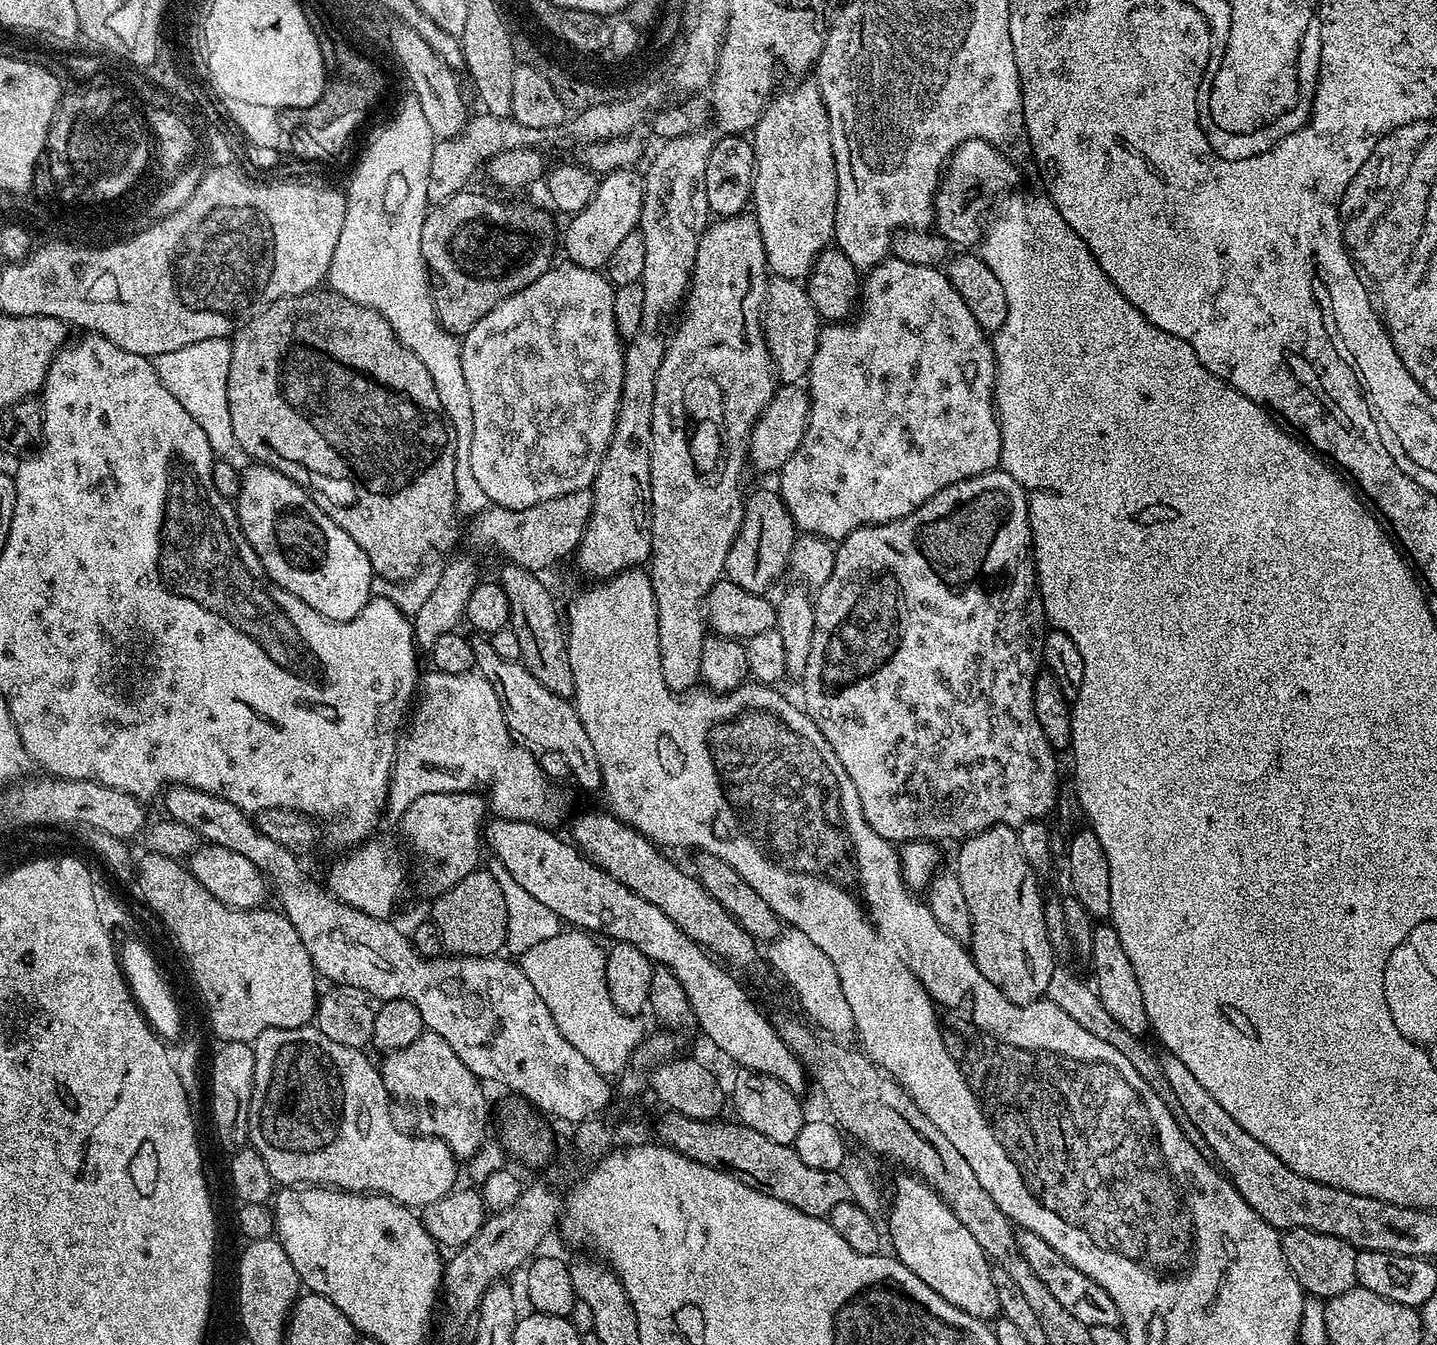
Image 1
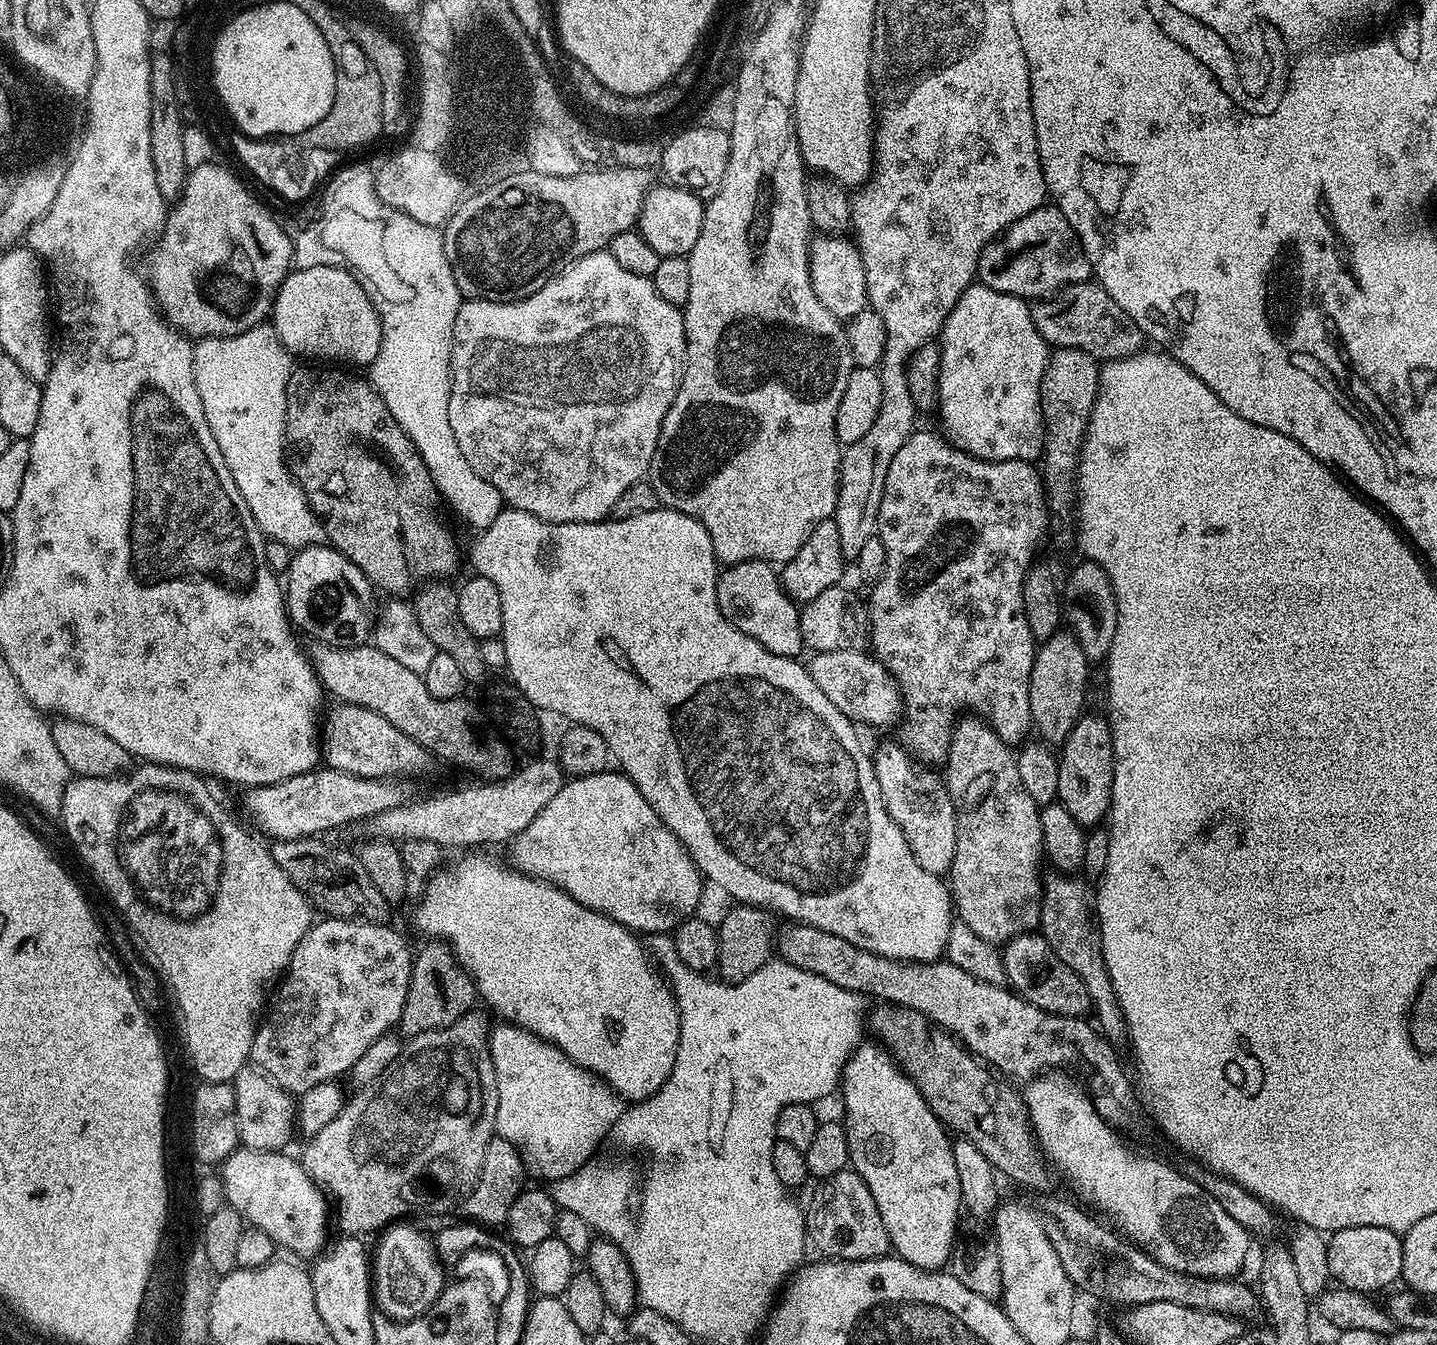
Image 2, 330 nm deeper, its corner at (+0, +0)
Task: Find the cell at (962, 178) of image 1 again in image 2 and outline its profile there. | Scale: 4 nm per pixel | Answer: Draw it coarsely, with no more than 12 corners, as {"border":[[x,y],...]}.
{"border":[[1041,206],[985,245],[990,290],[1047,298],[1092,267],[1070,222]]}

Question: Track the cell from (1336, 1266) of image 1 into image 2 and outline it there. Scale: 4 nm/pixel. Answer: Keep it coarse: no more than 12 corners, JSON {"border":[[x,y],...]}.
{"border":[[1350,1226],[1327,1237],[1328,1275],[1373,1294],[1402,1277],[1402,1236]]}

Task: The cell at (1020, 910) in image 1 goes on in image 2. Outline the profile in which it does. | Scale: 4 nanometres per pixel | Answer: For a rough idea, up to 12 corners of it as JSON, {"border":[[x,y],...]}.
{"border":[[957,719],[950,891],[1003,946],[1039,929],[1040,808],[1013,749]]}

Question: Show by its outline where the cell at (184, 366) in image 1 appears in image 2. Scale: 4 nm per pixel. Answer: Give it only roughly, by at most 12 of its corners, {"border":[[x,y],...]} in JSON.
{"border":[[271,323],[195,341],[194,382],[265,537],[324,528],[288,473],[294,360]]}

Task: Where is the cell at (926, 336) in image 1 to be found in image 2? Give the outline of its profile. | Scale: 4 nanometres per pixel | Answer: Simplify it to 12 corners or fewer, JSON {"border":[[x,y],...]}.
{"border":[[974,282],[940,328],[938,413],[979,460],[1036,462],[1050,345]]}

